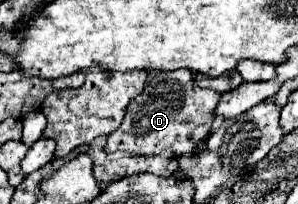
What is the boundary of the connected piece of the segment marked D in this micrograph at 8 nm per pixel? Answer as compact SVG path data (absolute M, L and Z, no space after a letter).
M189 70L153 72L145 84L145 90L127 106L123 124L109 134L105 152L129 152L135 156L163 156L175 158L193 152L203 138L211 132L213 110L221 94L195 84Z

